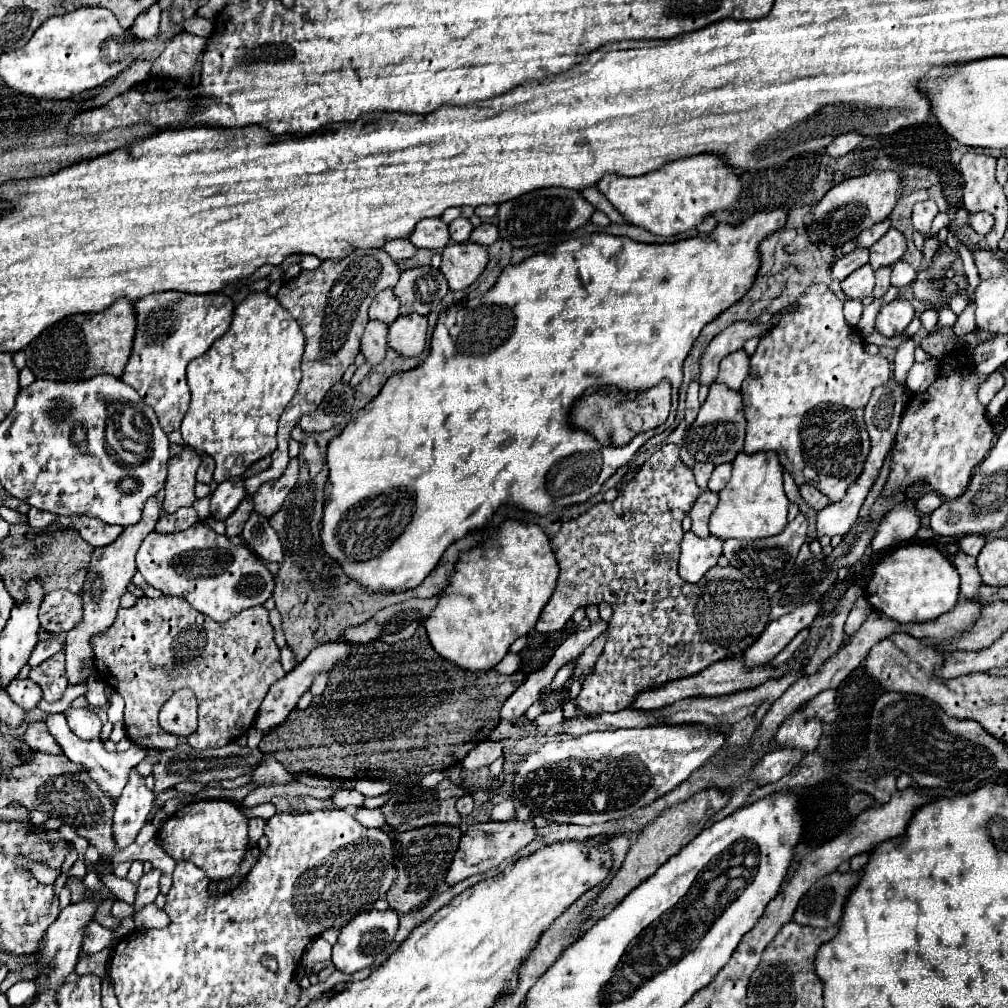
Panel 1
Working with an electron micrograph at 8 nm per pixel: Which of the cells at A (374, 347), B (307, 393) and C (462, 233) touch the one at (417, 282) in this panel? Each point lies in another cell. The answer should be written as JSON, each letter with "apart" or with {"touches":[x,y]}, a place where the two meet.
{"A":"apart","B":{"touches":[398,279]},"C":"apart"}

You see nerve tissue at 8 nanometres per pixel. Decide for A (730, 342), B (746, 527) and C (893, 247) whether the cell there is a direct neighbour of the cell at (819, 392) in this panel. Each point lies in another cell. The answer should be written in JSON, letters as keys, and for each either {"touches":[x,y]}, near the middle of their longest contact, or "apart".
{"A":{"touches":[768,330]},"B":{"touches":[765,451]},"C":"apart"}

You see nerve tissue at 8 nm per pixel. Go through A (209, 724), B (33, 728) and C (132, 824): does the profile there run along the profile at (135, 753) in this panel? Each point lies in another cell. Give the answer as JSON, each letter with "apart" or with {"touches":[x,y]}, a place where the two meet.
{"A":{"touches":[140,746]},"B":{"touches":[53,736]},"C":{"touches":[126,781]}}

